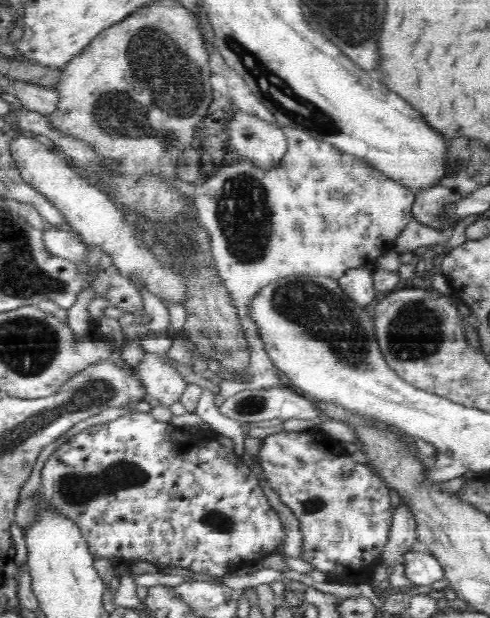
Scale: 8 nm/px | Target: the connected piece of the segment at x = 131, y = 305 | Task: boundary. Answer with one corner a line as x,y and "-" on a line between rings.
114,264
96,274
92,288
97,297
105,296
110,305
126,310
130,314
139,314
145,310
141,293
135,289
131,280
115,268

